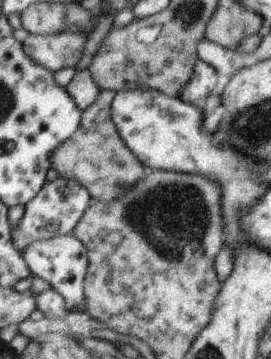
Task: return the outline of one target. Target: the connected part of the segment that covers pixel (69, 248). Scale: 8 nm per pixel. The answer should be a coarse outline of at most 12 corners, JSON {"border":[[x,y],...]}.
{"border":[[76,238],[33,241],[32,276],[85,311],[87,251]]}

